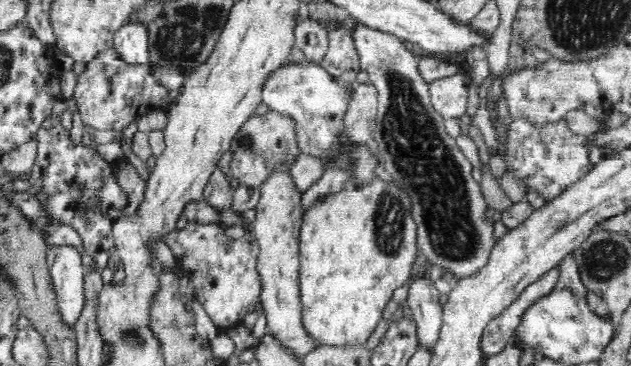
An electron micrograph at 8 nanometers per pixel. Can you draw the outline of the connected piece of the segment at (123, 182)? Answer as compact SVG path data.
M123 161L116 170L116 182L123 194L126 195L127 203L123 206L122 214L124 217L134 218L138 216L138 210L144 202L146 194L146 182L137 173L131 163Z

